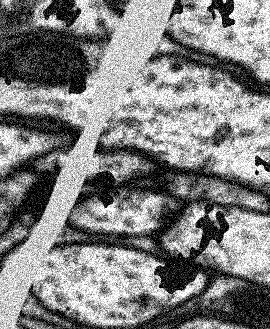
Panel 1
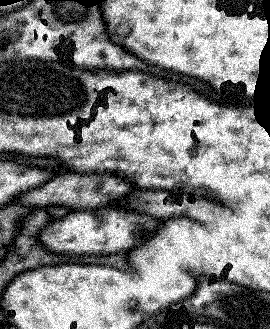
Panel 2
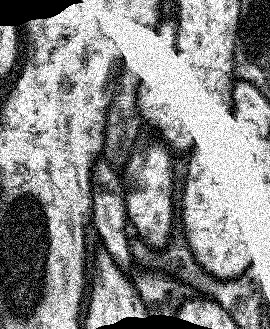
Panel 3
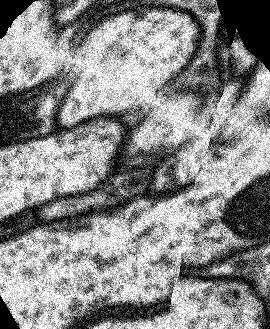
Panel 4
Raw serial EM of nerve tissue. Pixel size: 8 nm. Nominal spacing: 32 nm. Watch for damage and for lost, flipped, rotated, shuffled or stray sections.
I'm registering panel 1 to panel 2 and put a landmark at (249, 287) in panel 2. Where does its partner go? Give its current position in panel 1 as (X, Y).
(253, 282)

